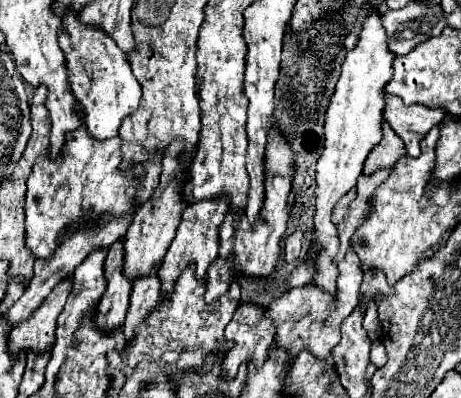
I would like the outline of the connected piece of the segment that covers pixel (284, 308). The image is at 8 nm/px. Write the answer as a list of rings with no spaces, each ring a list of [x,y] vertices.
[[[349,244],[349,250],[347,250],[345,258],[337,264],[337,268],[339,268],[337,296],[329,296],[329,292],[321,292],[321,288],[313,288],[311,284],[305,284],[305,286],[291,288],[285,294],[281,294],[277,300],[271,302],[269,310],[265,312],[265,316],[271,318],[275,322],[275,326],[277,326],[275,344],[287,348],[287,352],[289,352],[289,360],[285,362],[285,370],[281,374],[281,380],[285,380],[289,364],[293,362],[293,358],[303,348],[307,348],[319,360],[327,360],[331,348],[335,348],[337,342],[341,340],[339,324],[357,306],[357,296],[359,296],[359,286],[361,286],[361,276],[363,276],[361,260],[353,252],[351,244]]]

